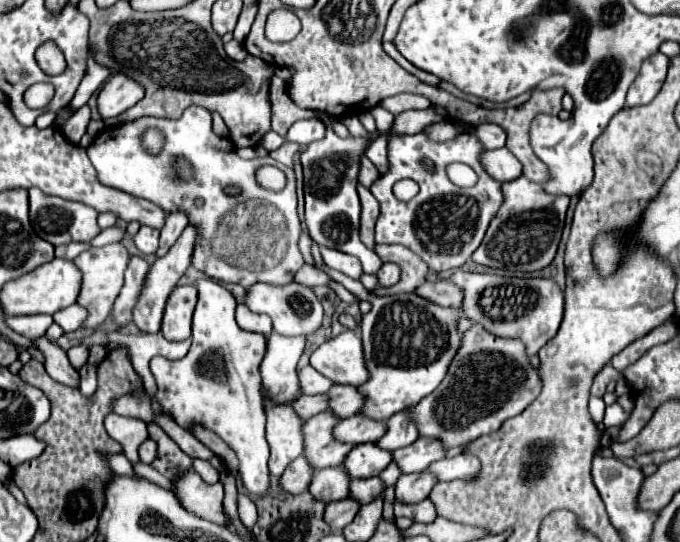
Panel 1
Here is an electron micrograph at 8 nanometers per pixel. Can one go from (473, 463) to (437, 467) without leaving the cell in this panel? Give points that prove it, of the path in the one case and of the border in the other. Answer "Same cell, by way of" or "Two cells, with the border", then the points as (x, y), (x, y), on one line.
Same cell, by way of (470, 469)

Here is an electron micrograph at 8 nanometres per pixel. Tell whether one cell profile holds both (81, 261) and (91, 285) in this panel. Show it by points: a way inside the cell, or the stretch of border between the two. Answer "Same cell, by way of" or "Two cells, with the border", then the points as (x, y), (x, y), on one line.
Same cell, by way of (93, 272)

